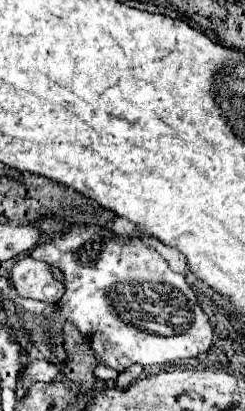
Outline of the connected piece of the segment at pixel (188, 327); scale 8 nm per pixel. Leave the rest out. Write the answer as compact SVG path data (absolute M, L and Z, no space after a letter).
M72 226L66 234L52 238L40 244L30 252L32 258L42 260L64 274L66 292L60 302L54 304L52 316L40 316L44 336L48 338L48 350L58 358L58 364L68 364L68 352L64 348L64 324L70 322L78 328L88 344L88 350L96 356L98 364L110 366L116 372L124 372L132 364L154 366L176 362L182 358L196 358L202 352L212 348L214 328L198 304L196 292L190 288L186 278L178 272L172 272L168 262L150 246L146 246L140 238L122 238L102 228L92 226Z

